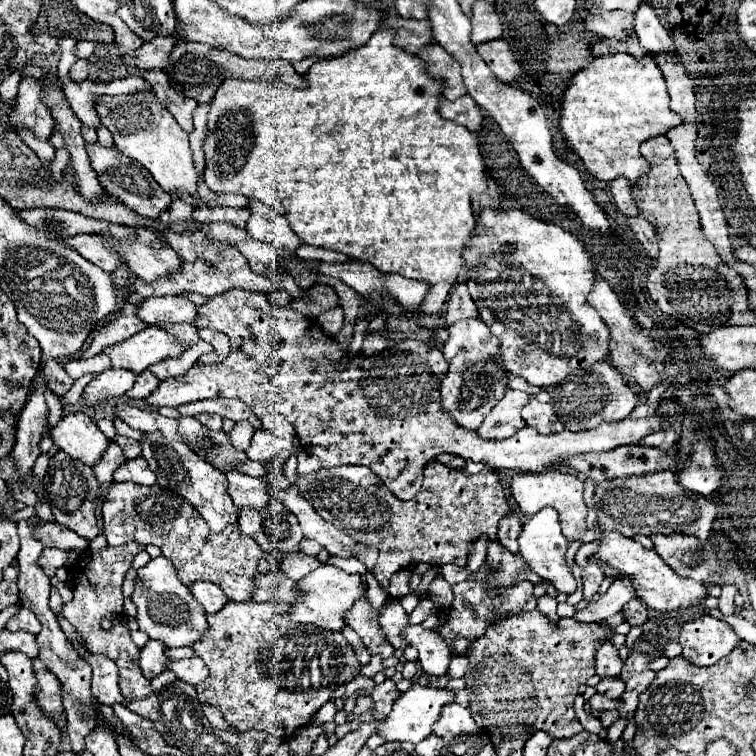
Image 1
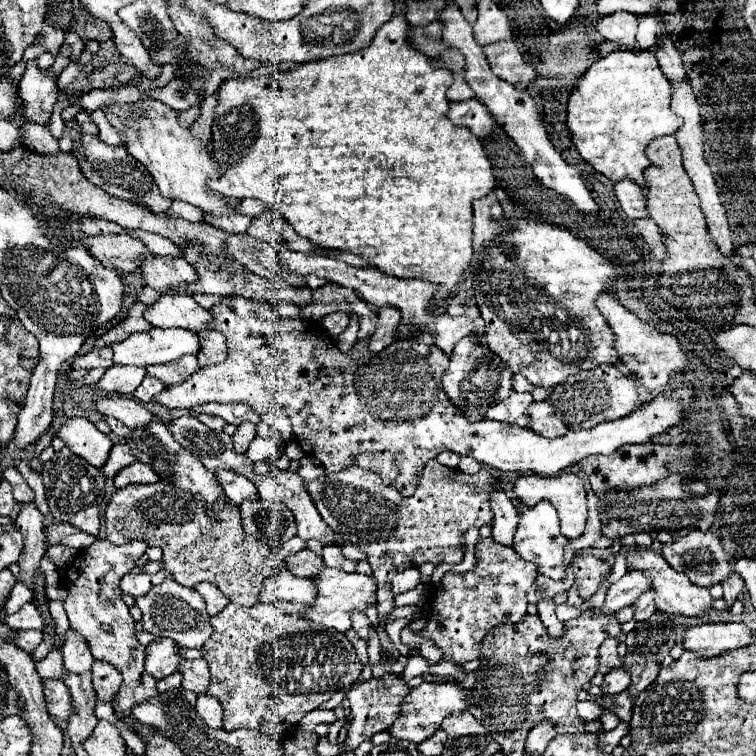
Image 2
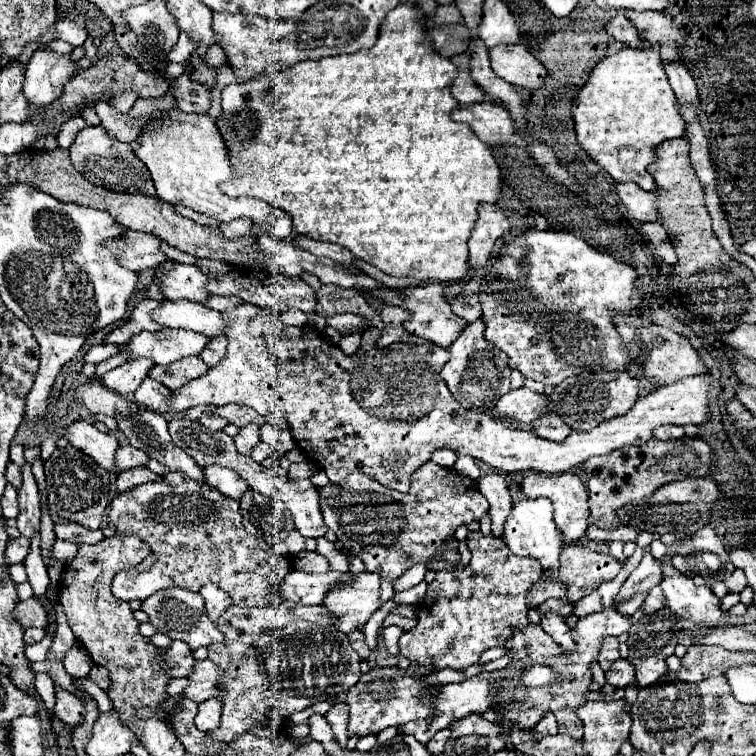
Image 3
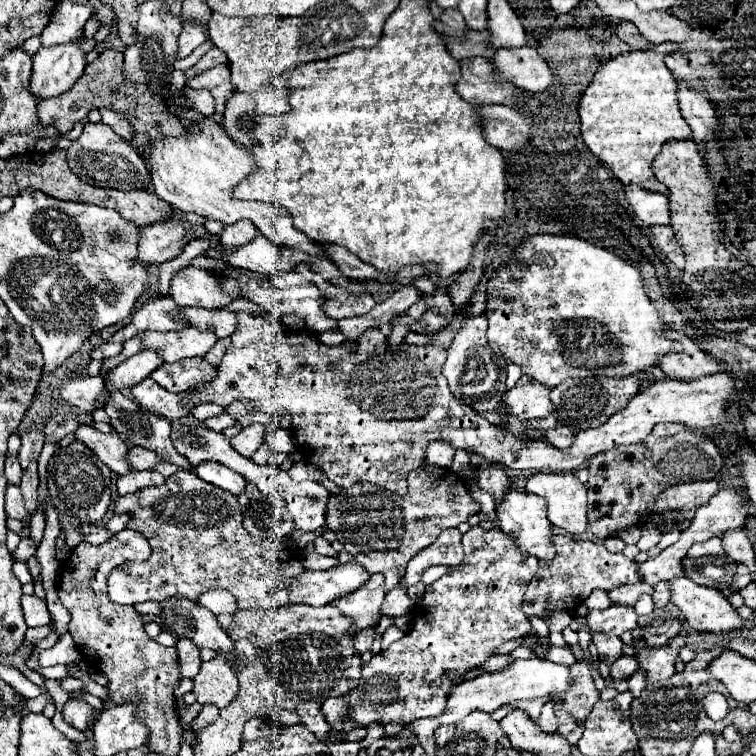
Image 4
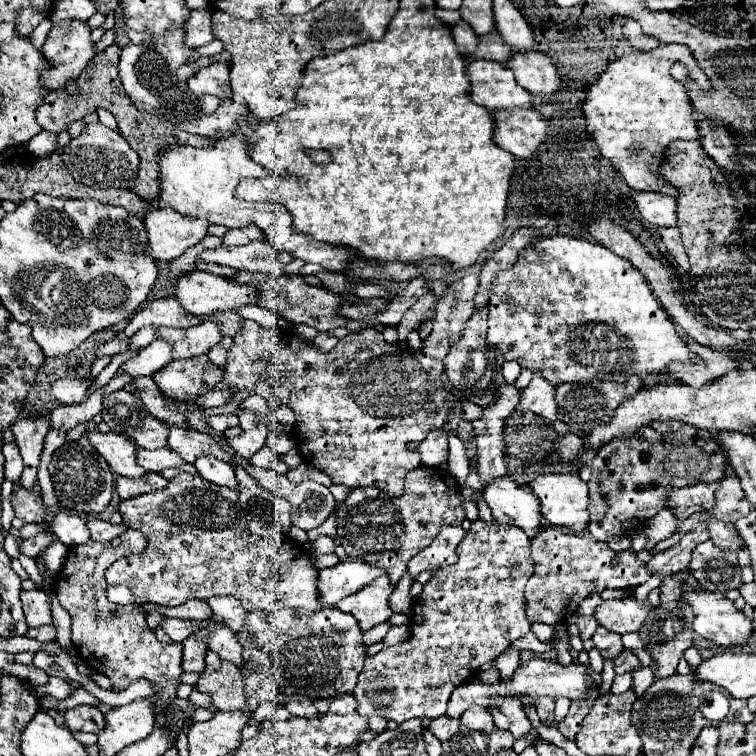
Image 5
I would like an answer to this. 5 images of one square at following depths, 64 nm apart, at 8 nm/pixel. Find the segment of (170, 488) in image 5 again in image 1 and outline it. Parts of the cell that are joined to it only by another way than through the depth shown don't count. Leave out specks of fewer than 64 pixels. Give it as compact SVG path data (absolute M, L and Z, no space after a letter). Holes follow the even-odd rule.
M112 484L102 506L102 518L108 544L126 544L132 540L140 544L158 544L162 554L174 564L182 584L192 586L198 580L214 582L232 602L250 602L256 590L254 578L262 572L270 572L270 564L266 560L268 554L254 538L242 534L238 524L228 524L216 534L188 500L168 488L160 488L158 484Z

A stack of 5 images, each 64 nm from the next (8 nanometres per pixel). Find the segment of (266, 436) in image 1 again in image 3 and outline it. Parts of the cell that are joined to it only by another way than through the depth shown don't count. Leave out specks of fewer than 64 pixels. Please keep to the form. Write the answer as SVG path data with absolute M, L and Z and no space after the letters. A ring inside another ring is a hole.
M260 442L260 444L250 452L250 458L252 458L254 462L262 462L262 460L268 458L270 454L272 454L272 446L266 444L266 442Z

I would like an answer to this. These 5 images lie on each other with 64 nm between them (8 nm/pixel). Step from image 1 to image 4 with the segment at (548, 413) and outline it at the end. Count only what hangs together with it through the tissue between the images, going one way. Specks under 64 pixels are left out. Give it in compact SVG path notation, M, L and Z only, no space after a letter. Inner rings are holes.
M560 426L556 430L546 430L544 438L546 438L548 444L552 444L554 448L558 448L562 452L570 450L572 444L574 444L574 440L576 440L576 436L572 434L572 430L568 426Z

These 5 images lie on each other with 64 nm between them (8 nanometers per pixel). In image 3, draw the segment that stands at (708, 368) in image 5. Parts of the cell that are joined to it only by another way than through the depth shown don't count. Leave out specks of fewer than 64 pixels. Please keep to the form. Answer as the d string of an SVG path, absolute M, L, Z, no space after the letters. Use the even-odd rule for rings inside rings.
M664 328L662 338L666 340L666 344L652 348L642 366L644 376L652 378L654 386L672 384L674 380L680 380L684 376L708 372L708 366L704 364L700 352L690 344L690 340L668 328Z

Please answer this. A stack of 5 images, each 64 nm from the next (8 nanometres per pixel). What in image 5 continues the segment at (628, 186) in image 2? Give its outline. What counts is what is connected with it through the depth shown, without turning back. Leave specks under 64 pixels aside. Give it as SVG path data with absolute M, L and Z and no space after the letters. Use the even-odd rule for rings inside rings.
M634 192L634 200L644 220L656 226L678 226L676 208L678 200L656 192Z

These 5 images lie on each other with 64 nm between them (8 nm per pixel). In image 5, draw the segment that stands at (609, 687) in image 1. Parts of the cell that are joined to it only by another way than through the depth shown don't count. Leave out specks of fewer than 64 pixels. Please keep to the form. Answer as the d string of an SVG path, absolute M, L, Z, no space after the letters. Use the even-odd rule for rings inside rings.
M624 648L624 650L622 650L622 654L614 660L614 668L616 668L616 674L632 672L632 670L640 668L640 660L638 660L638 656L634 654L634 650Z

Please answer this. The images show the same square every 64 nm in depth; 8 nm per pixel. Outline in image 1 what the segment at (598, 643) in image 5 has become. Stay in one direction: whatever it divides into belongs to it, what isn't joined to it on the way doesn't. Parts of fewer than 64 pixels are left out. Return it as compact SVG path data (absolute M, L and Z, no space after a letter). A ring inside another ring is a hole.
M606 640L606 642L598 648L598 652L596 652L596 674L598 674L600 678L618 676L620 670L622 670L622 664L624 664L624 662L620 660L616 646L614 646L610 640Z

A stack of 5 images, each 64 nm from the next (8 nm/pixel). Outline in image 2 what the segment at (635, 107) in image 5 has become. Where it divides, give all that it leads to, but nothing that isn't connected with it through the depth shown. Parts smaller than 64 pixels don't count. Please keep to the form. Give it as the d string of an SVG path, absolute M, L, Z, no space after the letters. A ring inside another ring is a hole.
M616 50L606 56L602 56L598 62L594 62L578 86L574 88L570 102L568 102L568 128L572 134L572 142L578 148L580 156L600 174L608 176L612 182L618 180L634 180L636 184L644 184L644 170L650 166L650 160L646 156L646 148L652 140L660 136L674 134L682 120L672 112L670 108L672 92L670 82L666 80L664 72L658 66L656 50Z

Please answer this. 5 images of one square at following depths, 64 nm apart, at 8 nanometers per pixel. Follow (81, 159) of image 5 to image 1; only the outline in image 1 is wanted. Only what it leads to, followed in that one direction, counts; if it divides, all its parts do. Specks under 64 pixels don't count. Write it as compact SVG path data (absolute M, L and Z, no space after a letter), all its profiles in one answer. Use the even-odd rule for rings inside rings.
M92 142L92 144L86 144L86 150L88 150L90 162L92 162L92 168L94 168L96 176L98 176L100 186L110 196L122 200L128 208L134 208L134 212L138 212L142 216L150 216L150 218L158 218L160 212L170 208L172 196L158 188L158 184L152 180L150 172L146 168L142 168L142 164L138 164L136 160L130 160L128 156L124 156L116 146L106 148L106 146L98 144L98 142Z

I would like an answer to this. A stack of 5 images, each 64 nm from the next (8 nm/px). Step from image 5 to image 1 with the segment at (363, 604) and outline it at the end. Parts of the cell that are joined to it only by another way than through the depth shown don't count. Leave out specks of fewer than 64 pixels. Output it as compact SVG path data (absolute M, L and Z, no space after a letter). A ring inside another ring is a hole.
M320 564L314 572L298 580L298 586L306 592L302 602L294 604L288 612L288 618L300 624L314 624L324 630L344 630L346 628L346 612L352 604L366 594L366 584L360 574L346 574L344 570L328 564Z

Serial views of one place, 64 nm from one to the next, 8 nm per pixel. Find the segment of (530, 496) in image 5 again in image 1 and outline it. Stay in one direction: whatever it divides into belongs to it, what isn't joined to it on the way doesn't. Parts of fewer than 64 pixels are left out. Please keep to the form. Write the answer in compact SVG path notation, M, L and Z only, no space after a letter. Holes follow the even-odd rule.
M542 508L526 518L526 522L522 524L522 532L518 536L518 546L520 546L520 556L526 560L526 564L530 564L534 574L538 574L544 580L550 580L558 592L572 594L576 590L576 580L572 572L566 568L566 560L564 560L568 540L560 532L558 512L554 512L554 508Z

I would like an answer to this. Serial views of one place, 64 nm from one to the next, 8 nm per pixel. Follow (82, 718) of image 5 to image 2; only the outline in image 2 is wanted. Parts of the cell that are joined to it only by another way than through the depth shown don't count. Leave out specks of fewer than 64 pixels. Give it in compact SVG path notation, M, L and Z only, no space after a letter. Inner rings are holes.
M44 680L44 696L48 702L48 712L56 720L70 720L74 716L74 702L70 690L60 680Z

